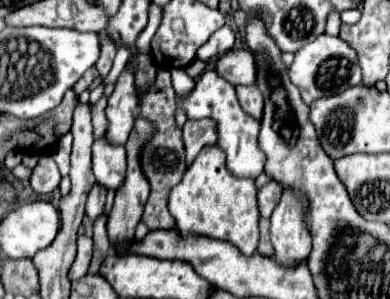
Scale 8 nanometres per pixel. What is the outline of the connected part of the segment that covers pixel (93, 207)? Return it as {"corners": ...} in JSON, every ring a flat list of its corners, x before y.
{"corners":[[94,185,86,201,86,217,90,221,98,219,98,215,102,215,104,211,104,205,106,205,106,189,102,189,100,185]]}

